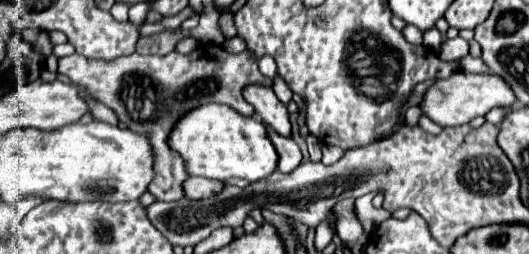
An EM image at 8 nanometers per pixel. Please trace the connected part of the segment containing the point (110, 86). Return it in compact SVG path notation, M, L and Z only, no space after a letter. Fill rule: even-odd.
M202 44L190 54L170 52L166 56L142 56L134 52L132 56L120 56L114 60L92 60L82 54L64 56L58 60L58 72L68 76L74 84L86 86L90 96L112 108L118 120L130 130L144 134L156 150L156 178L148 190L158 200L182 200L184 180L188 178L184 160L176 154L168 138L180 118L204 104L228 104L244 116L252 116L254 108L244 98L244 88L250 84L272 86L270 78L264 78L258 70L256 56L250 50L232 54L216 44Z

